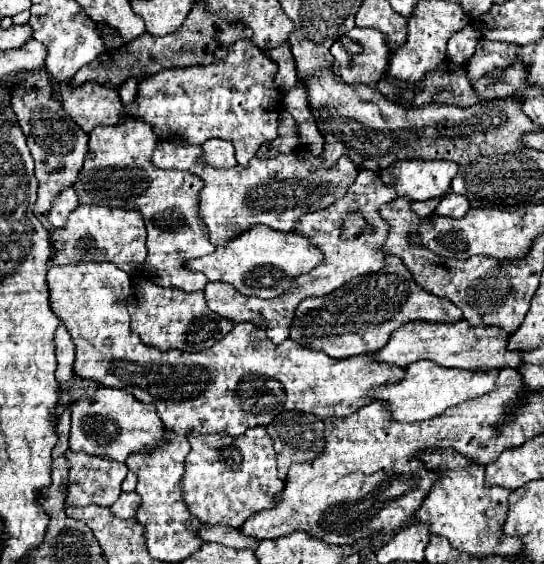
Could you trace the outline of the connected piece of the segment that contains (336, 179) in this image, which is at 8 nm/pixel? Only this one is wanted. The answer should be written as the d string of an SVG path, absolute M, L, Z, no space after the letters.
M158 142L152 154L152 164L164 170L184 170L202 178L204 188L200 190L198 198L200 220L206 224L210 242L216 246L230 242L236 234L242 234L242 230L248 230L256 224L266 224L278 232L290 232L300 216L322 210L344 198L348 186L352 186L358 176L350 158L340 158L340 162L336 162L332 168L324 170L322 158L306 154L304 148L268 160L252 158L248 166L236 166L228 170L204 164L200 156L202 146Z

